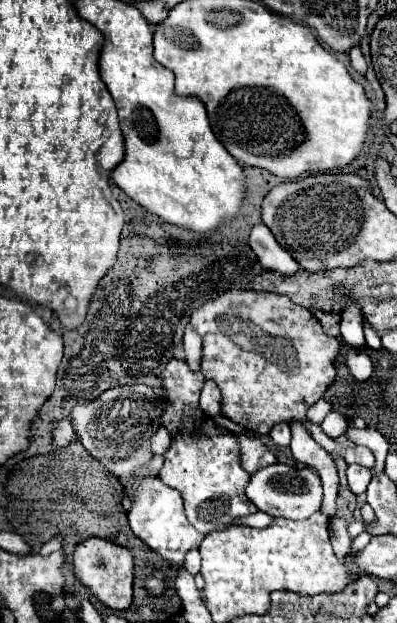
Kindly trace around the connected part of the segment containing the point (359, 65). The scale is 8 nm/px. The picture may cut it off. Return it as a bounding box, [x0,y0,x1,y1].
[349,47,367,75]

